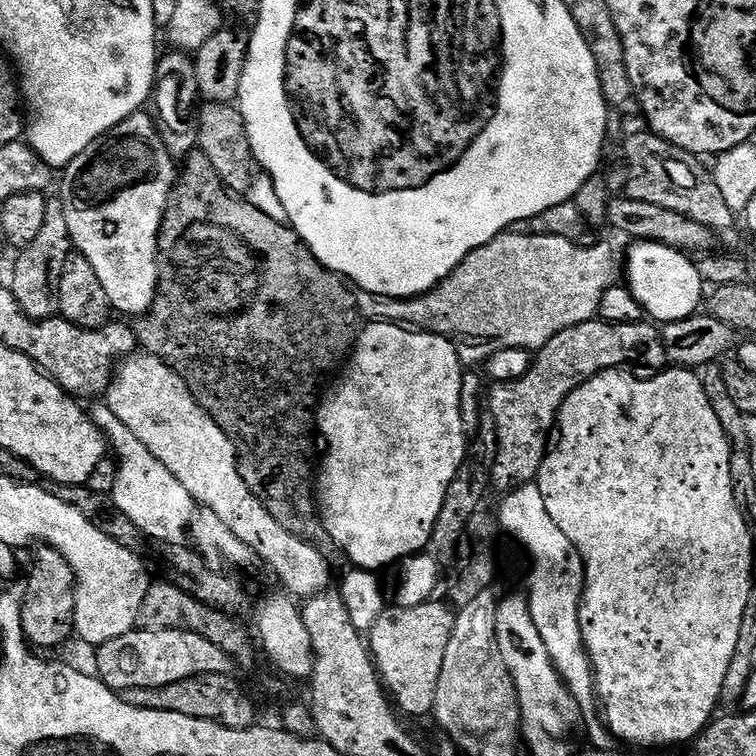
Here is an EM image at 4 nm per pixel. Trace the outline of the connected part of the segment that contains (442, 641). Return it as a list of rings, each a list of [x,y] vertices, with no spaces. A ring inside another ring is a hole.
[[[434,603],[409,608],[385,607],[370,631],[370,651],[376,671],[395,707],[405,717],[424,716],[427,712],[429,715],[436,707],[438,674],[442,674],[446,646],[456,625],[456,612],[447,603]]]

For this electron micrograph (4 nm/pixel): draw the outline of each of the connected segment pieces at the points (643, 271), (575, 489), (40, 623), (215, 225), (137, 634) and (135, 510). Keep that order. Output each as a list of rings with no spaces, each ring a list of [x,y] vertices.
[[[649,240],[631,246],[626,286],[653,321],[661,325],[673,324],[675,320],[685,320],[701,311],[700,299],[704,296],[706,284],[700,279],[697,265],[685,253]]]
[[[672,366],[667,370],[657,371],[655,374],[649,375],[652,376],[649,380],[639,380],[636,376],[639,375],[633,374],[628,370],[603,372],[594,378],[590,378],[582,386],[578,386],[578,390],[574,390],[574,394],[570,394],[570,398],[566,398],[566,402],[560,407],[560,415],[558,417],[558,439],[548,455],[544,457],[540,467],[538,483],[541,488],[543,501],[546,504],[547,513],[554,520],[558,530],[577,548],[577,552],[584,562],[584,590],[583,595],[580,597],[580,633],[584,639],[584,650],[592,663],[592,673],[596,679],[596,698],[602,713],[603,723],[605,725],[608,723],[607,731],[615,736],[617,741],[624,743],[625,740],[626,743],[637,744],[640,748],[660,748],[663,744],[685,743],[684,745],[687,745],[695,740],[712,723],[714,713],[717,711],[717,709],[715,710],[716,704],[719,705],[721,703],[722,682],[726,679],[726,670],[730,667],[730,658],[734,658],[734,646],[738,646],[738,630],[742,630],[742,614],[746,610],[746,602],[754,590],[754,584],[752,584],[752,536],[754,536],[754,532],[753,529],[746,526],[746,523],[742,520],[742,514],[739,513],[738,506],[735,505],[734,489],[731,486],[730,474],[731,442],[723,432],[717,415],[714,414],[709,394],[704,388],[703,379],[695,371],[683,366]]]
[[[40,546],[35,549],[36,561],[32,564],[32,573],[26,576],[28,585],[26,586],[26,594],[24,600],[20,604],[20,613],[22,614],[22,630],[24,631],[24,639],[29,645],[36,650],[44,650],[40,648],[59,649],[67,640],[74,636],[76,623],[74,622],[74,606],[76,605],[76,575],[72,573],[70,562],[66,562],[66,558],[62,558],[62,554],[58,554],[56,548]]]
[[[199,150],[188,153],[182,164],[182,179],[168,198],[168,208],[164,211],[164,221],[160,227],[159,257],[160,281],[156,287],[152,308],[146,316],[139,317],[134,324],[137,345],[151,355],[160,357],[164,364],[170,365],[180,375],[182,382],[186,382],[192,397],[207,410],[210,418],[214,418],[216,425],[232,439],[242,482],[246,482],[246,486],[255,494],[258,502],[266,506],[274,522],[278,522],[278,526],[290,530],[290,534],[302,538],[310,546],[317,548],[326,558],[332,558],[332,555],[337,555],[338,549],[330,538],[326,526],[320,521],[320,509],[314,491],[314,477],[318,472],[316,410],[322,389],[329,383],[328,375],[332,371],[335,373],[351,357],[356,340],[361,334],[362,304],[359,299],[356,301],[357,293],[336,273],[322,266],[322,262],[318,262],[318,258],[308,248],[308,243],[292,227],[274,222],[274,219],[262,214],[262,211],[256,209],[247,199],[233,194],[224,185],[222,178],[218,178],[218,170],[210,166],[210,158],[206,158],[206,154]]]
[[[133,630],[122,634],[122,638],[110,638],[110,642],[99,645],[97,658],[97,677],[117,694],[135,688],[170,686],[206,674],[232,676],[234,672],[232,659],[226,650],[218,650],[218,646],[202,638],[202,634],[182,630]]]
[[[100,402],[96,409],[91,409],[92,421],[104,431],[105,437],[114,453],[116,460],[119,461],[117,470],[116,484],[113,486],[111,497],[116,505],[152,540],[165,540],[171,544],[183,544],[189,535],[192,521],[198,512],[198,505],[192,499],[192,495],[166,470],[146,446],[135,434],[122,422],[118,422],[116,415],[108,409],[107,403]]]

